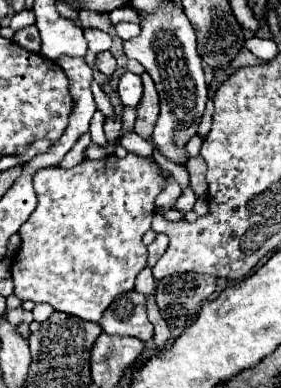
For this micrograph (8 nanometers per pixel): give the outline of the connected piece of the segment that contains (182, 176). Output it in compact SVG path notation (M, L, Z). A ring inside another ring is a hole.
M151 141L151 145L153 145L153 156L155 157L157 163L161 165L161 167L169 170L171 173L174 173L172 175L175 180L179 183L182 190L185 189L190 184L190 177L186 167L181 167L180 165L169 161L164 155L161 155L161 153L155 149L153 141Z

